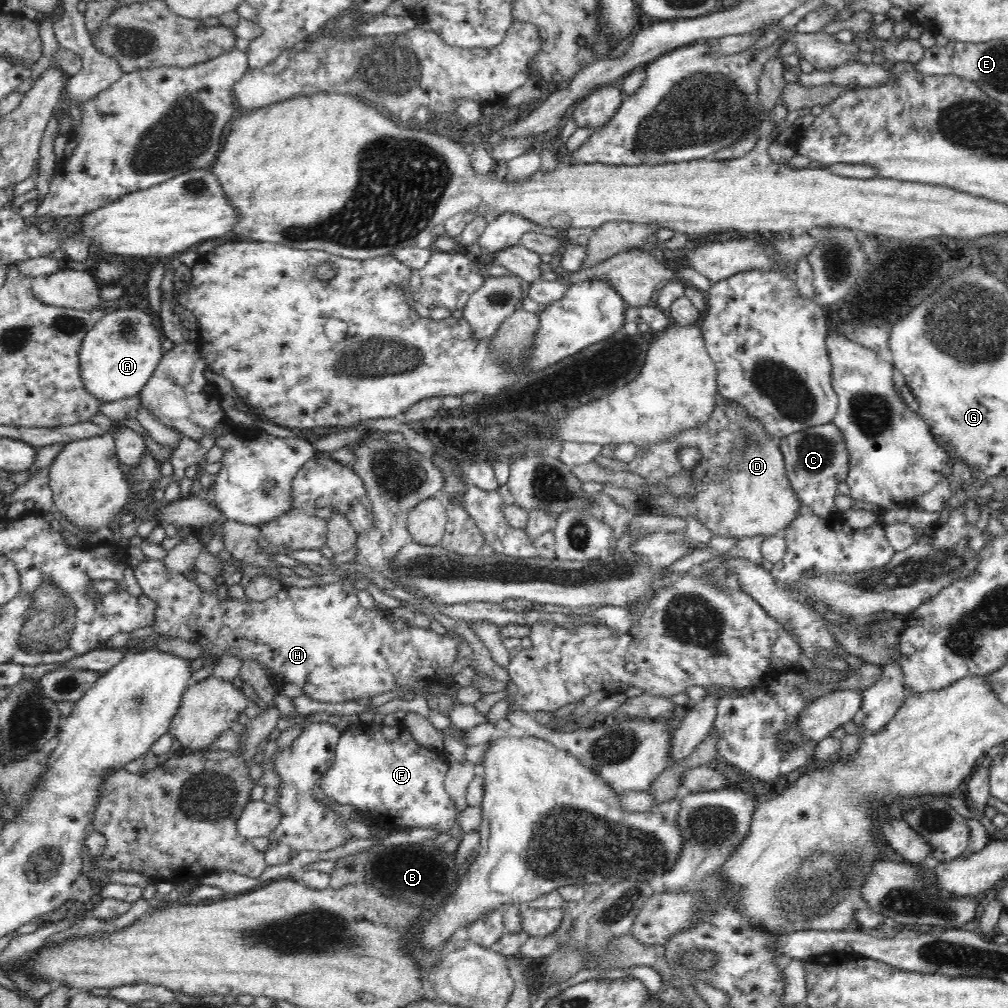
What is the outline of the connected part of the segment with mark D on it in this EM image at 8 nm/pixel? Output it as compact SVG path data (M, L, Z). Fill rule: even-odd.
M720 393L716 400L712 414L703 425L637 448L627 470L644 478L648 489L676 474L692 476L693 473L695 478L695 493L687 497L676 497L672 493L655 497L640 494L644 500L643 510L646 506L660 506L669 516L694 516L715 536L746 539L784 534L785 528L799 515L802 504L786 474L784 457L774 442L775 436L768 434L764 425L754 415L748 414L748 409L740 403L734 404ZM684 445L696 446L702 452L700 469L684 470L677 453Z

